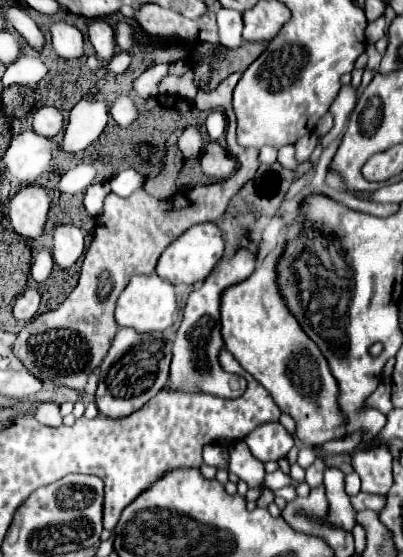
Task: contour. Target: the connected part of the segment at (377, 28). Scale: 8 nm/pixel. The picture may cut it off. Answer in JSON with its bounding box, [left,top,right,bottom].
[367,17,387,43]

